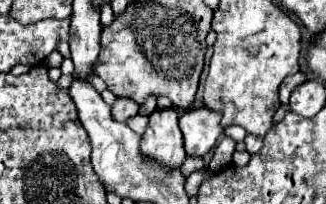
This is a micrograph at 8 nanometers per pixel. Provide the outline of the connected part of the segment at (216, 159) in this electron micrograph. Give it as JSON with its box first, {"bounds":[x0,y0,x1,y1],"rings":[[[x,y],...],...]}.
{"bounds":[208,138,236,172],"rings":[[[224,138],[224,140],[216,146],[214,156],[212,156],[212,160],[210,160],[210,166],[208,166],[208,168],[210,168],[212,172],[220,172],[222,168],[230,166],[230,164],[232,164],[234,146],[236,146],[236,142],[234,142],[232,138]]]}

